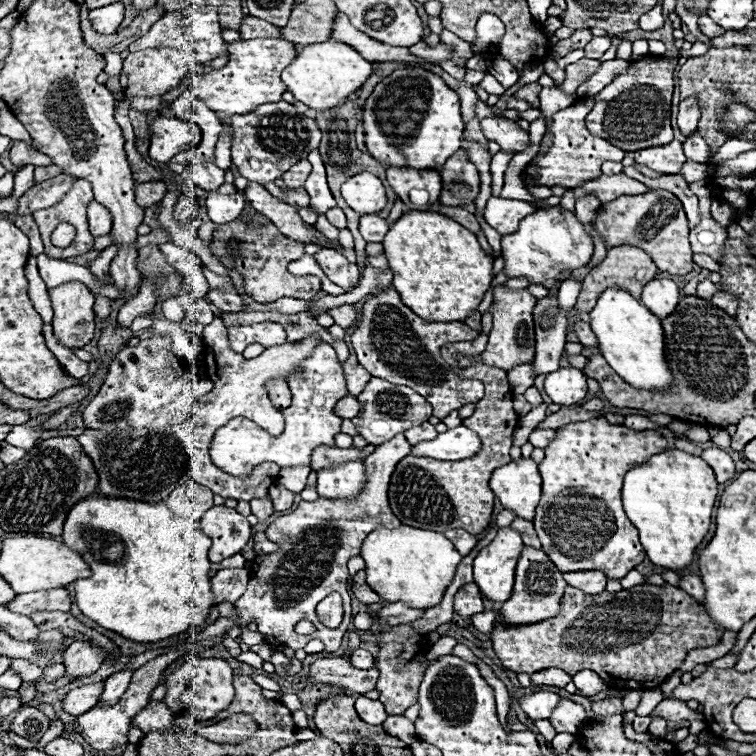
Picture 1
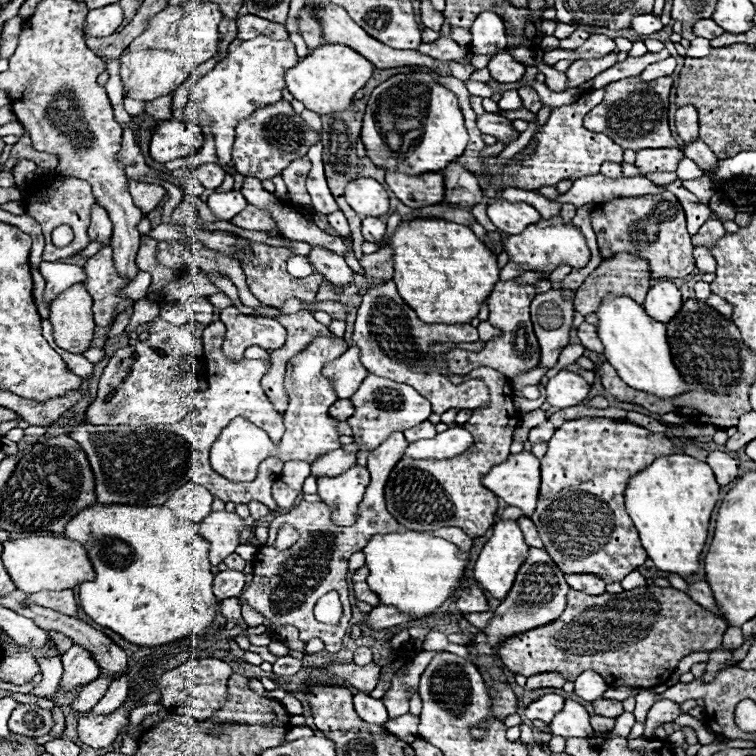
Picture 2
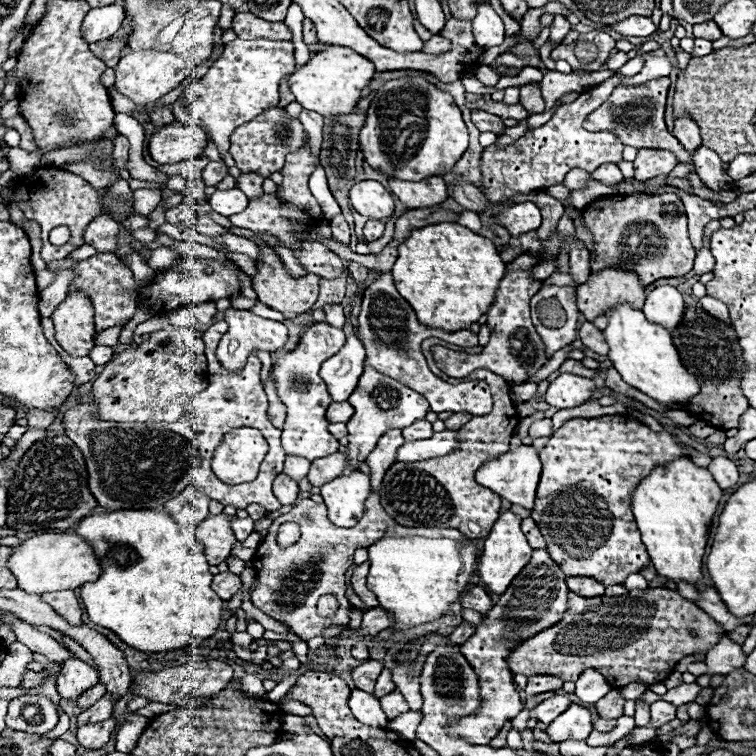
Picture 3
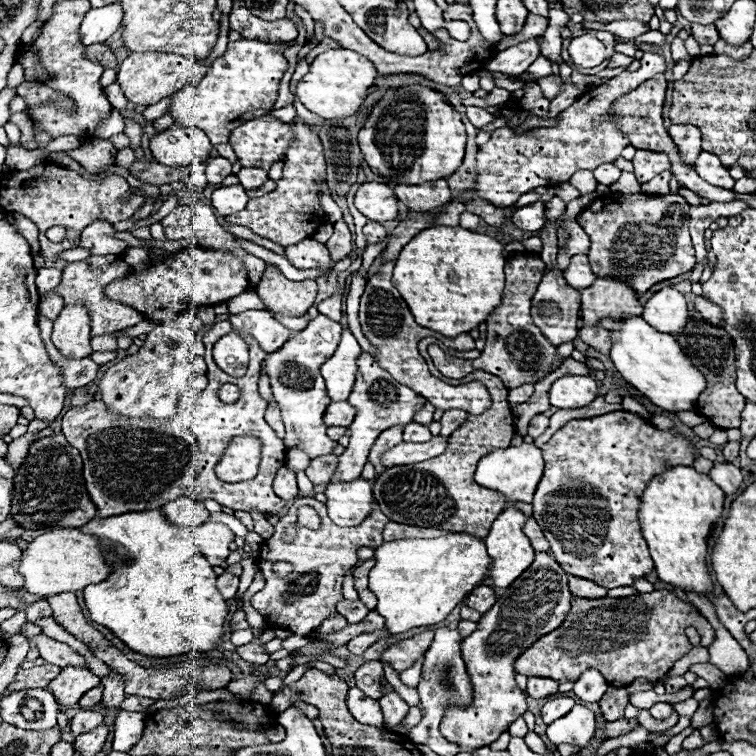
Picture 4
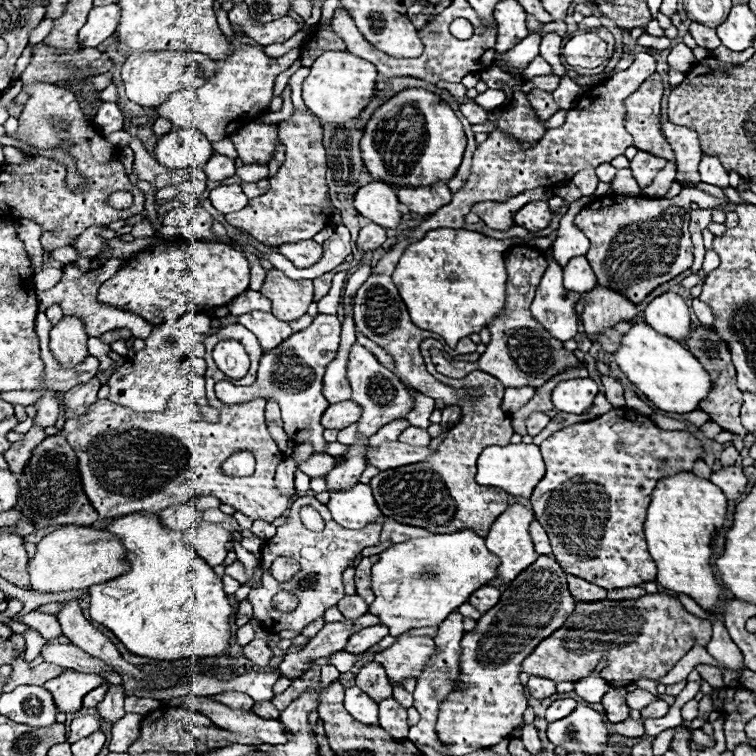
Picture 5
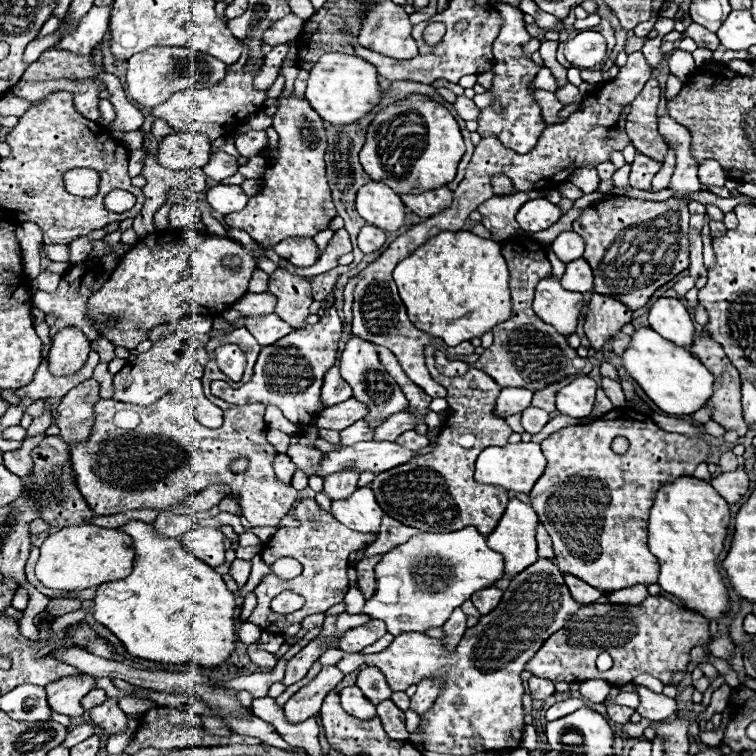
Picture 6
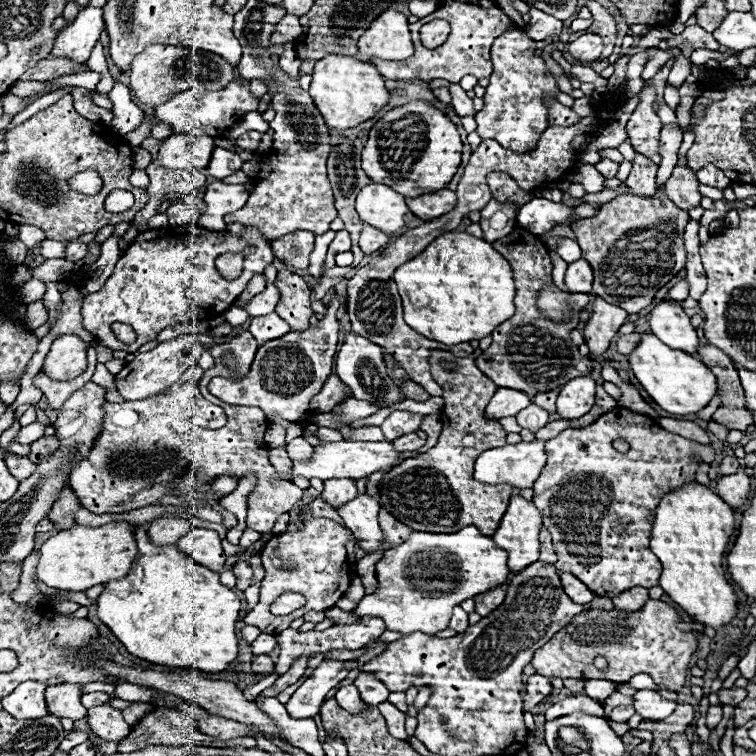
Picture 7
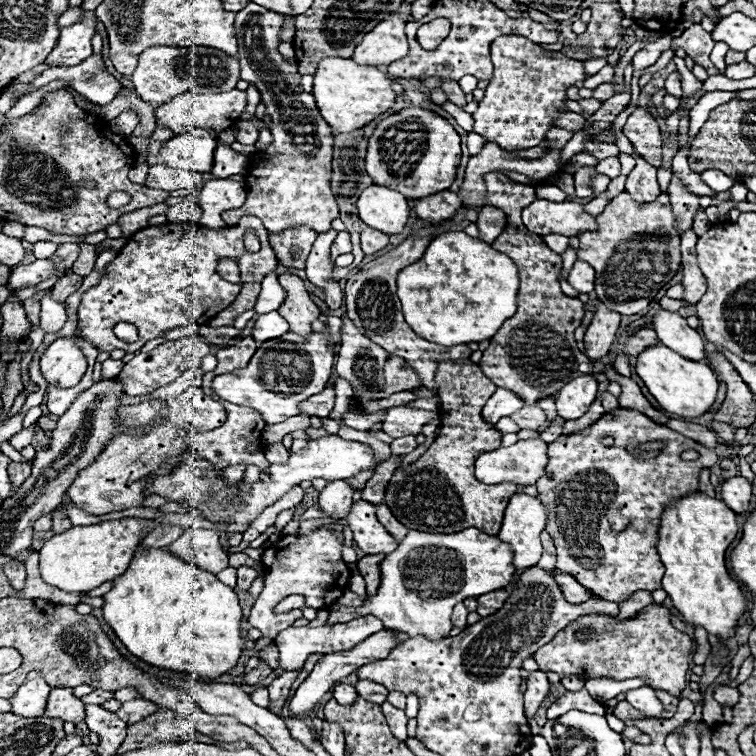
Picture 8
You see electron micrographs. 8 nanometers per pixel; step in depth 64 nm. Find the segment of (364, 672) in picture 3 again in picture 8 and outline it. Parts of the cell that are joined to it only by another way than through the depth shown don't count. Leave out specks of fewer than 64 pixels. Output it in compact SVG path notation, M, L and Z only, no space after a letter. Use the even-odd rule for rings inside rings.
M358 680L356 690L358 690L360 698L364 698L368 702L376 702L376 704L386 702L386 696L388 696L388 690L380 684L372 684L372 680Z

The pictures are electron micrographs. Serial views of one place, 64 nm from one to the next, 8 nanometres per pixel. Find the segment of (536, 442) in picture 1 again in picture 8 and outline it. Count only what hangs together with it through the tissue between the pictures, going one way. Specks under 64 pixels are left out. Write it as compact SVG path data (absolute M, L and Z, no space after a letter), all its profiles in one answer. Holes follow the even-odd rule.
M536 404L532 406L524 406L518 412L512 414L512 420L520 426L520 428L530 428L530 430L538 430L544 422L546 422L546 412L542 408L538 408Z

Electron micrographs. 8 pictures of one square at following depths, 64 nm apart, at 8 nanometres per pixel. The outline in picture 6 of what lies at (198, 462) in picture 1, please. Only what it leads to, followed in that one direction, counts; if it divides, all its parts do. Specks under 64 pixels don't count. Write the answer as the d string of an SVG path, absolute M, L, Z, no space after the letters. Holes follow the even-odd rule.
M236 328L222 336L210 338L206 342L206 350L210 354L210 360L206 364L202 382L201 378L192 374L192 368L188 368L182 382L178 382L170 394L166 394L162 400L158 400L158 404L150 408L120 404L116 400L98 400L94 404L94 426L90 430L90 436L84 442L72 444L72 468L76 472L76 484L94 514L108 516L144 508L162 510L166 506L182 504L188 494L202 492L214 484L222 484L226 488L226 498L232 494L238 498L242 516L246 516L252 526L276 526L278 520L286 516L294 506L298 500L298 490L278 482L274 476L272 464L276 458L276 448L266 440L264 404L234 406L212 397L210 391L210 384L214 380L224 380L233 387L240 387L252 378L254 364L260 354L256 338L246 328ZM229 343L238 344L248 358L246 372L237 383L222 374L214 360L216 346ZM196 386L200 386L202 394L210 402L222 408L224 424L220 428L206 428L196 420L194 424L184 424L185 415L195 418L188 400L192 398L190 392L194 392ZM170 410L181 411L183 421L170 418ZM234 458L248 458L248 472L242 476L232 474L228 464Z

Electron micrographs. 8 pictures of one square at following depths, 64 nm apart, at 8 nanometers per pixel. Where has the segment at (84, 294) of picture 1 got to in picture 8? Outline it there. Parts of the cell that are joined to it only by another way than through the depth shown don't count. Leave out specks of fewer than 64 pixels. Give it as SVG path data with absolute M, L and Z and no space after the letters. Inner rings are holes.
M58 338L40 358L40 372L48 384L70 388L84 376L86 358L72 338Z

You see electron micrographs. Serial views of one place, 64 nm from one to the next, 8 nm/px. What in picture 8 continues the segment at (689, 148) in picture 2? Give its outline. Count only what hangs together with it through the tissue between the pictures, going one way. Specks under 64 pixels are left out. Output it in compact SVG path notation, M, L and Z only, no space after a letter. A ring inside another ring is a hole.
M704 170L700 172L700 178L714 190L714 192L726 192L732 188L734 180L730 176L726 176L724 172L720 170Z

